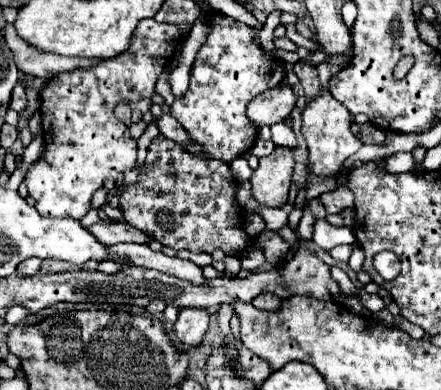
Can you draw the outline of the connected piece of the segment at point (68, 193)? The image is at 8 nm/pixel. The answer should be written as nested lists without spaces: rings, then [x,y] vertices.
[[[153,18],[141,20],[131,36],[129,48],[115,60],[103,60],[91,68],[75,68],[53,76],[41,90],[41,118],[45,150],[25,172],[29,196],[35,198],[43,216],[83,218],[91,208],[91,196],[107,178],[117,178],[135,166],[137,144],[129,136],[129,128],[113,114],[119,102],[127,102],[133,110],[131,122],[151,108],[155,82],[178,50],[183,32],[175,24],[161,24]]]

